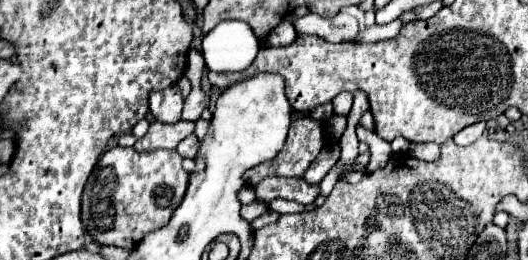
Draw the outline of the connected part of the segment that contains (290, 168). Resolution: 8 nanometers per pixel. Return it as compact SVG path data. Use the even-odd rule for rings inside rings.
M299 115L289 129L285 147L281 153L245 173L245 183L257 185L265 177L301 177L321 151L321 141L325 141L325 127L319 121Z

